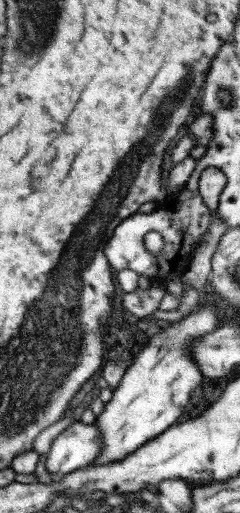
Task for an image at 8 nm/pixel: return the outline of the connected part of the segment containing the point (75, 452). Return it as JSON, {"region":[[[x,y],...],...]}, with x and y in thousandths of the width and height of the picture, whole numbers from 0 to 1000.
{"region":[[[321,819],[225,858],[192,912],[271,928],[371,910],[429,883],[429,867],[429,842],[404,827],[363,828]]]}

